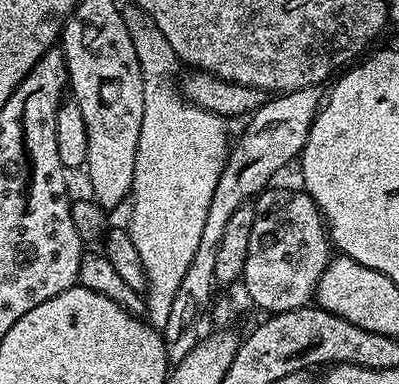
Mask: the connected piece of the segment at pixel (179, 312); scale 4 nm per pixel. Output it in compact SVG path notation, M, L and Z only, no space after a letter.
M313 85L311 87L303 87L300 88L297 91L291 91L286 93L280 93L279 95L276 95L275 97L272 97L271 101L269 99L262 103L261 107L256 110L256 112L252 113L252 116L248 119L248 126L245 130L245 134L237 141L237 139L234 141L234 144L232 145L232 148L230 149L230 154L225 162L224 170L219 176L219 183L217 186L215 186L215 193L214 197L211 198L211 205L210 209L207 210L207 219L206 219L206 225L203 226L202 231L202 237L199 238L199 245L198 249L195 250L195 259L191 262L190 269L187 270L186 277L183 278L182 282L179 284L179 288L175 292L175 299L173 303L171 304L171 314L168 315L167 322L162 325L161 333L164 338L164 346L167 350L167 356L170 365L176 365L179 362L183 360L191 352L191 350L194 349L195 345L197 344L198 340L201 337L201 324L203 322L204 316L208 315L208 312L210 311L210 308L212 307L215 295L213 296L214 290L217 290L217 283L215 280L215 263L216 263L216 255L219 254L219 244L222 242L223 233L224 233L224 227L227 226L228 219L231 218L233 214L235 214L235 211L239 208L239 206L248 203L251 199L254 199L259 193L263 192L271 183L271 178L279 171L281 171L292 159L293 161L300 155L302 149L305 148L306 140L309 137L310 134L310 128L313 125L314 118L317 117L318 112L320 111L320 107L323 103L323 90L320 85Z

